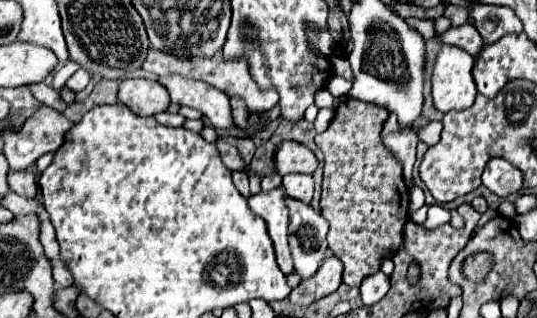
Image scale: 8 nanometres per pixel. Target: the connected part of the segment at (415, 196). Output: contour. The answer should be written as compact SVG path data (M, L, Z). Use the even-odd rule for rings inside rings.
M412 188L410 190L410 212L408 212L408 220L410 220L410 216L412 216L412 212L416 212L420 206L424 206L424 192L420 190L420 188Z

